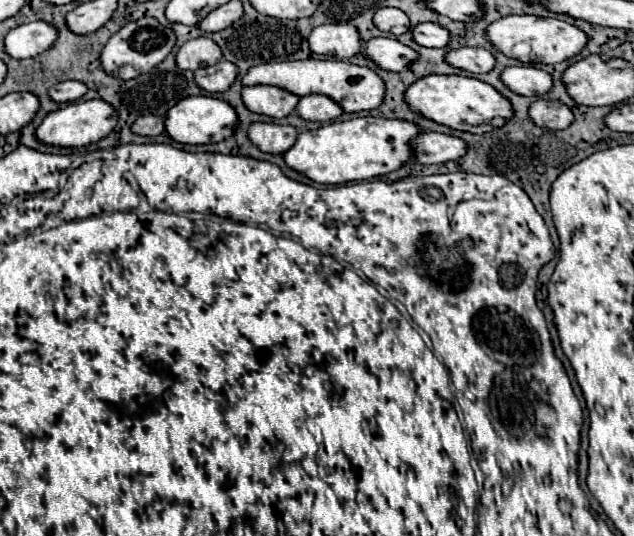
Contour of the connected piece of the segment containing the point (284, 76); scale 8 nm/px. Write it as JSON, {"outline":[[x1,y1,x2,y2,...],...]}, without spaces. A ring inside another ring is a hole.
{"outline":[[296,60,296,62,268,62,260,64,248,70,248,74,242,78,244,86,256,86,256,84,270,84,284,88,296,96,308,96,308,94,324,94,336,100,344,112,362,112,362,110,374,110,382,104,382,98,386,94,384,80,370,70,368,66,356,66,342,60]]}

